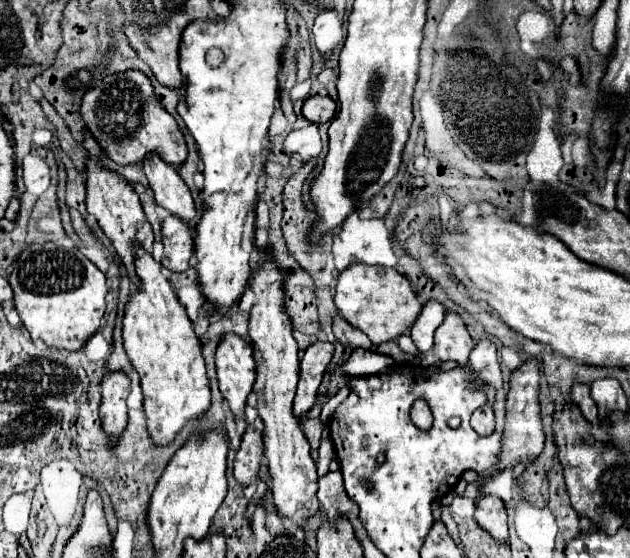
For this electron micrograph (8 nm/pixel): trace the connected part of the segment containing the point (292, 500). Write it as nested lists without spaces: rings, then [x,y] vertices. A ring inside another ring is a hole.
[[[260,258],[260,268],[254,272],[252,292],[256,294],[256,304],[250,310],[248,336],[254,344],[254,360],[258,378],[252,394],[248,396],[248,406],[254,406],[264,420],[264,446],[272,476],[272,492],[278,514],[290,518],[296,526],[306,518],[314,516],[318,510],[316,498],[316,464],[310,456],[310,444],[302,430],[302,422],[294,416],[294,394],[298,384],[298,346],[292,336],[292,324],[284,312],[284,292],[282,274],[272,262]]]

